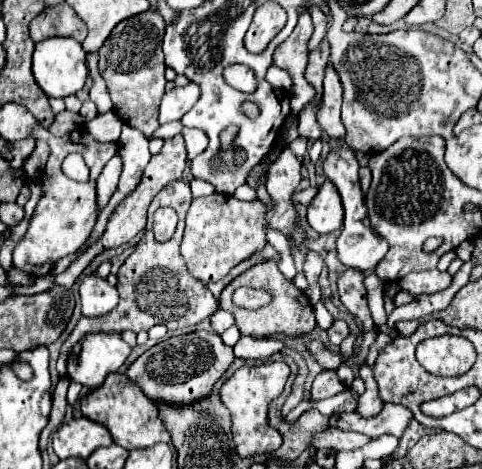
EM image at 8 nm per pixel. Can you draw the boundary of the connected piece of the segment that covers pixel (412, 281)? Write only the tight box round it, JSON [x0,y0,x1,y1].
[399,270,451,296]

